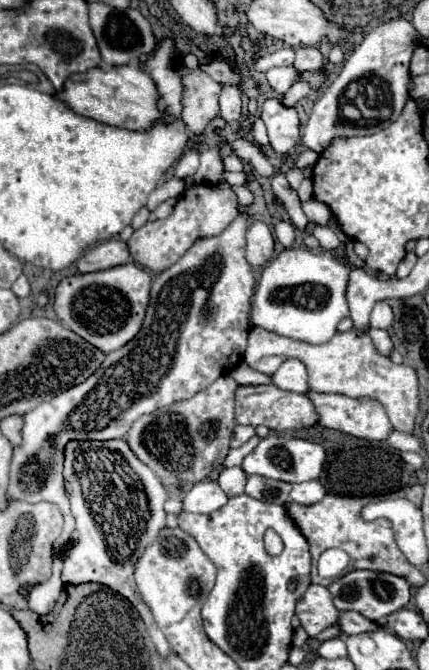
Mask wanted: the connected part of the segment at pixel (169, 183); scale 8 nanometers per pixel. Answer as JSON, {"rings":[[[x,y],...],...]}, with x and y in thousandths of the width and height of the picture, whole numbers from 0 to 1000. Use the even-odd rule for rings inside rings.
{"rings":[[[399,264],[389,270],[380,270],[352,291],[347,291],[347,315],[357,315],[371,303],[389,300],[394,294],[417,294],[422,288],[431,285],[431,270],[427,267],[413,267],[413,264]]]}

